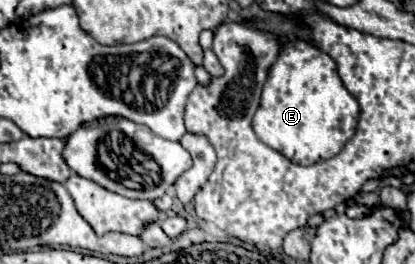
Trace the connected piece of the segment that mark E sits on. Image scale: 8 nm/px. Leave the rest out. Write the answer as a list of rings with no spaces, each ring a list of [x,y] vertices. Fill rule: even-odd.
[[[282,40],[252,120],[256,136],[290,162],[308,166],[336,156],[354,136],[358,116],[358,100],[344,88],[334,60],[306,40]]]

